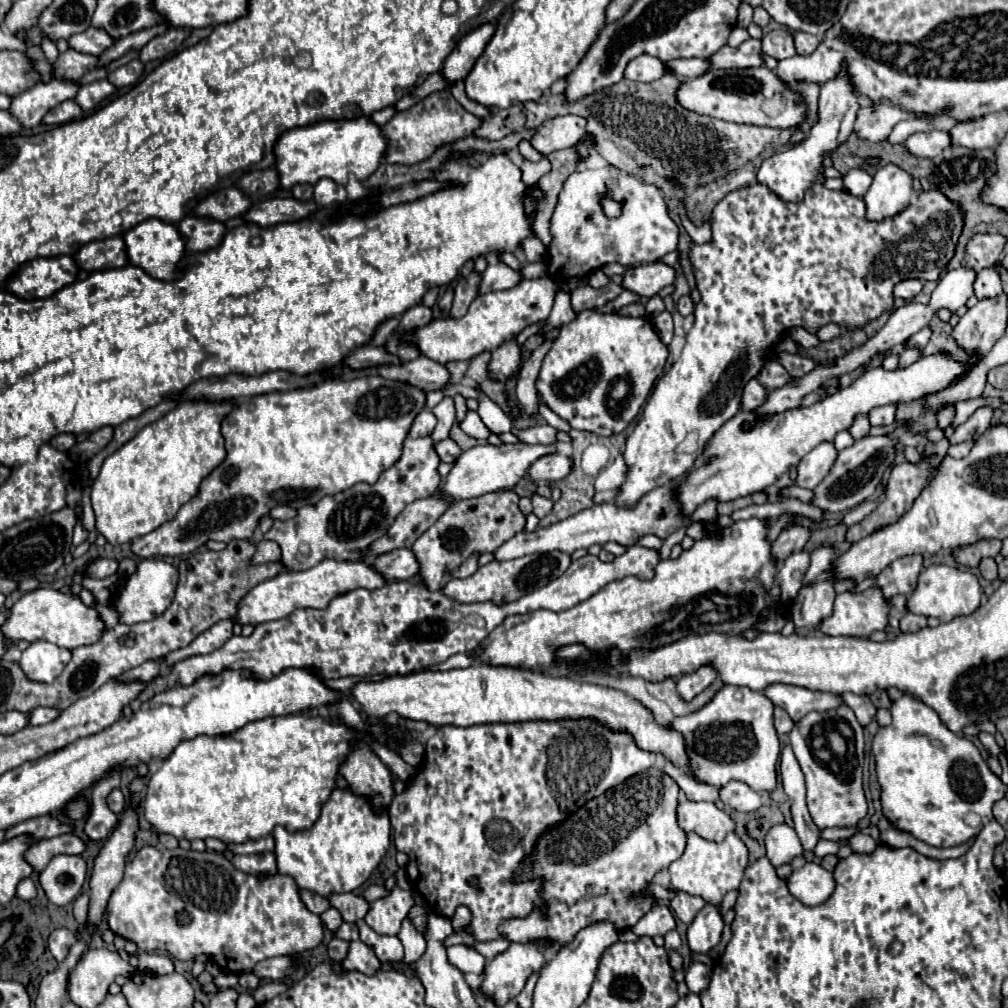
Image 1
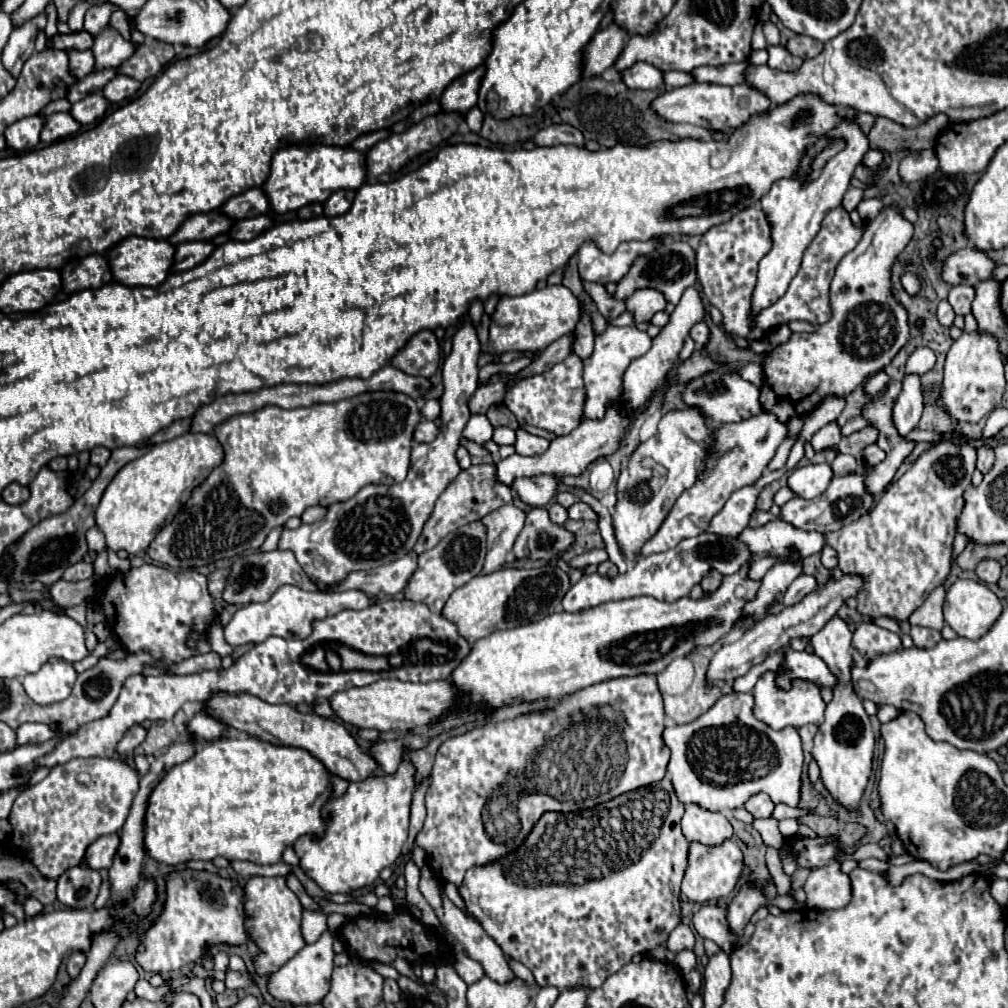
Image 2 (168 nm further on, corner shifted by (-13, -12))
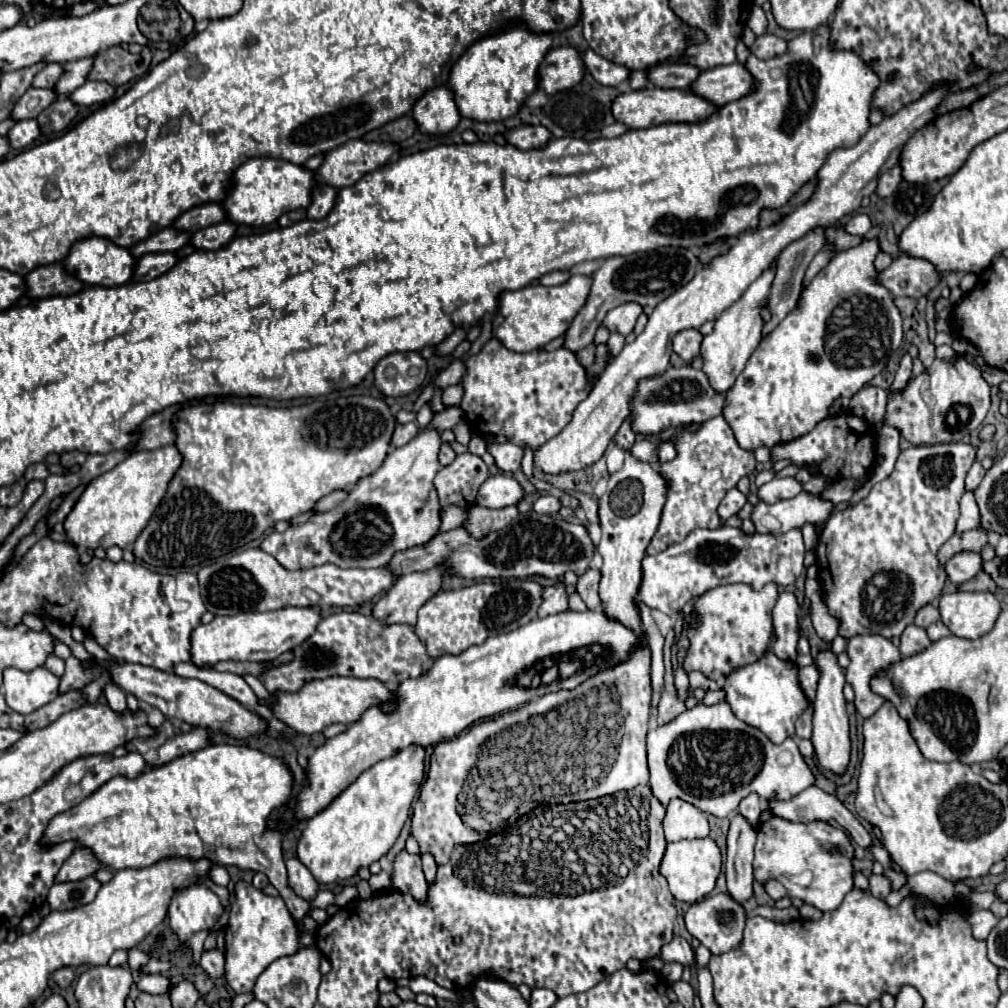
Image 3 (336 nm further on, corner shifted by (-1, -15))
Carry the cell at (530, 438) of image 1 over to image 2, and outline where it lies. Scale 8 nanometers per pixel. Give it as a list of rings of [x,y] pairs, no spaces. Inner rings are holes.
[[[521,428],[517,430],[517,442],[515,442],[517,454],[537,456],[537,454],[545,452],[545,448],[549,448],[549,440],[539,438],[539,436],[533,436],[533,434],[527,434],[527,432],[523,432]]]

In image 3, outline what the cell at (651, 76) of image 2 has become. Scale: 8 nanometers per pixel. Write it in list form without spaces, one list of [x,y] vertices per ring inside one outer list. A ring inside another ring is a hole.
[[[589,49],[583,55],[583,61],[585,61],[587,71],[593,75],[593,79],[597,79],[597,83],[601,83],[601,85],[617,87],[619,83],[627,81],[629,75],[631,75],[631,71],[627,67],[621,67],[613,61],[607,61],[605,57],[597,55],[593,49]]]

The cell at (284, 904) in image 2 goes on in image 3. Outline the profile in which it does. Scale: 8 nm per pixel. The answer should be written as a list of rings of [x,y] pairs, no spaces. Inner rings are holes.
[[[247,881],[235,883],[235,895],[225,929],[225,939],[225,977],[235,993],[249,993],[261,971],[265,971],[271,961],[283,955],[293,955],[299,949],[295,921],[283,899],[265,895],[261,889],[253,887]]]

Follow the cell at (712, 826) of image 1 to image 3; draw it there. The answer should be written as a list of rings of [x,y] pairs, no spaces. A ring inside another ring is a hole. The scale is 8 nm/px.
[[[673,799],[667,805],[667,815],[663,819],[665,839],[669,843],[681,839],[701,839],[709,835],[709,821],[703,811],[693,807],[683,799]]]

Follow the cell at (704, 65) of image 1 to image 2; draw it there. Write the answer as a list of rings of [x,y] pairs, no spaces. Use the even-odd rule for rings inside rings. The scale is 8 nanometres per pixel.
[[[663,72],[663,86],[665,88],[679,88],[691,84],[693,78],[687,72]]]

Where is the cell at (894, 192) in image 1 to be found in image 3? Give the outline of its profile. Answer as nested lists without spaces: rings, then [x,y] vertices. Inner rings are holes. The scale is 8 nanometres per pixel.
[[[875,237],[835,255],[829,265],[823,267],[803,289],[797,307],[753,351],[743,373],[727,391],[727,405],[723,413],[743,449],[779,445],[809,433],[821,419],[827,417],[827,409],[837,397],[853,397],[865,383],[881,373],[889,355],[899,349],[903,335],[901,315],[889,291],[877,283],[873,263],[879,251],[881,245]]]

